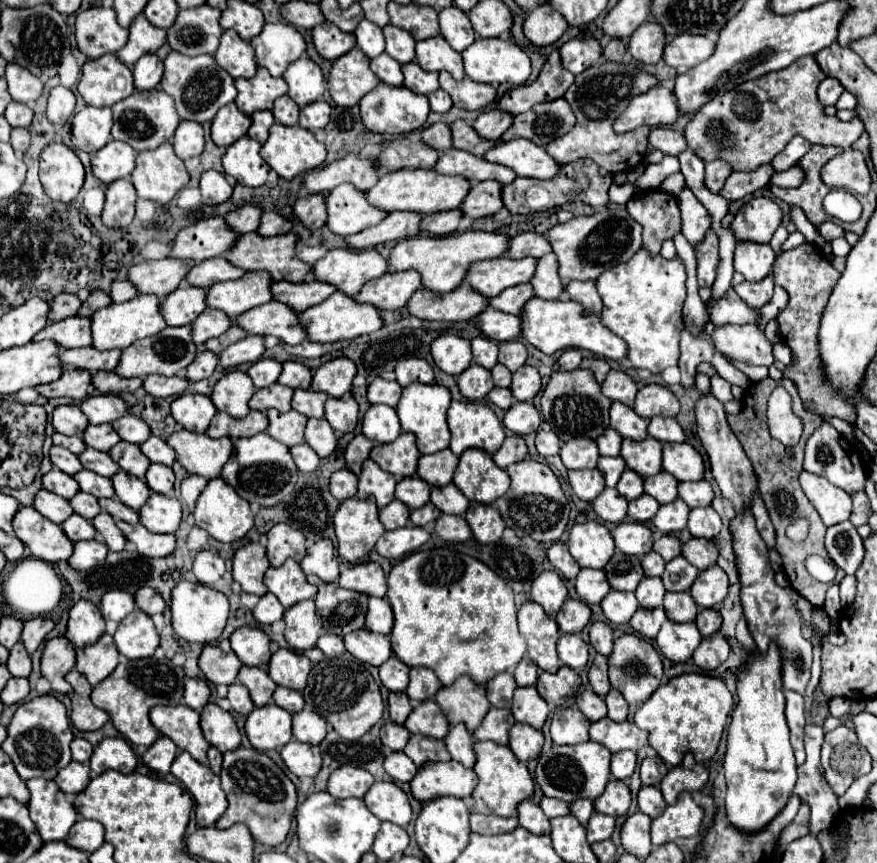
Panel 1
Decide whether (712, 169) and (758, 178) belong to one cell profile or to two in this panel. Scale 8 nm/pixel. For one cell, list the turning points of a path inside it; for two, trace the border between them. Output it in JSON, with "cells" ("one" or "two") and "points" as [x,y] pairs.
{"cells":"two","points":[[720,196],[721,191],[723,190],[723,187],[725,186],[727,179],[729,178],[729,175],[731,175],[731,173],[734,172]]}

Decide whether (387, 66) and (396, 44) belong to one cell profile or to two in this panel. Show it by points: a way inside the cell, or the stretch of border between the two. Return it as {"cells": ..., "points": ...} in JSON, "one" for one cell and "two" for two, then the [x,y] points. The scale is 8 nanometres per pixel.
{"cells":"two","points":[[385,52],[387,52],[391,57],[394,57],[402,66]]}

